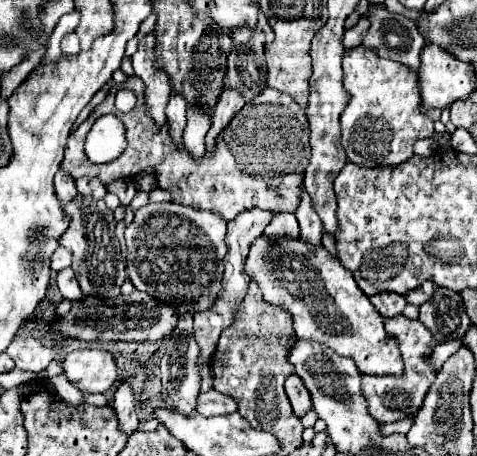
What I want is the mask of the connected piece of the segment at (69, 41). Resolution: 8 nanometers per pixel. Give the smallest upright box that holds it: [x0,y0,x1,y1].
[62,32,80,56]

